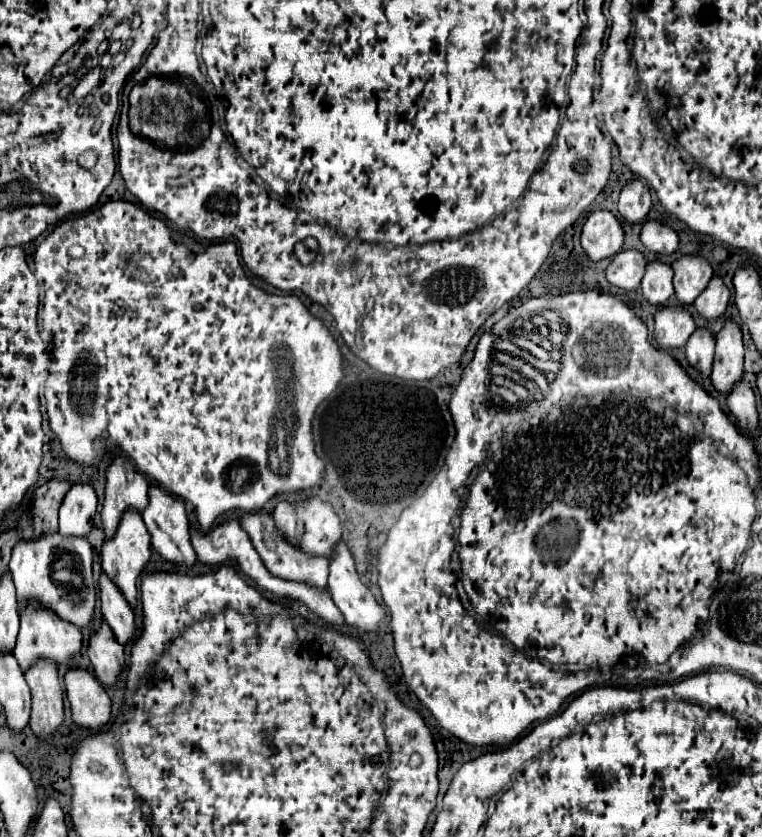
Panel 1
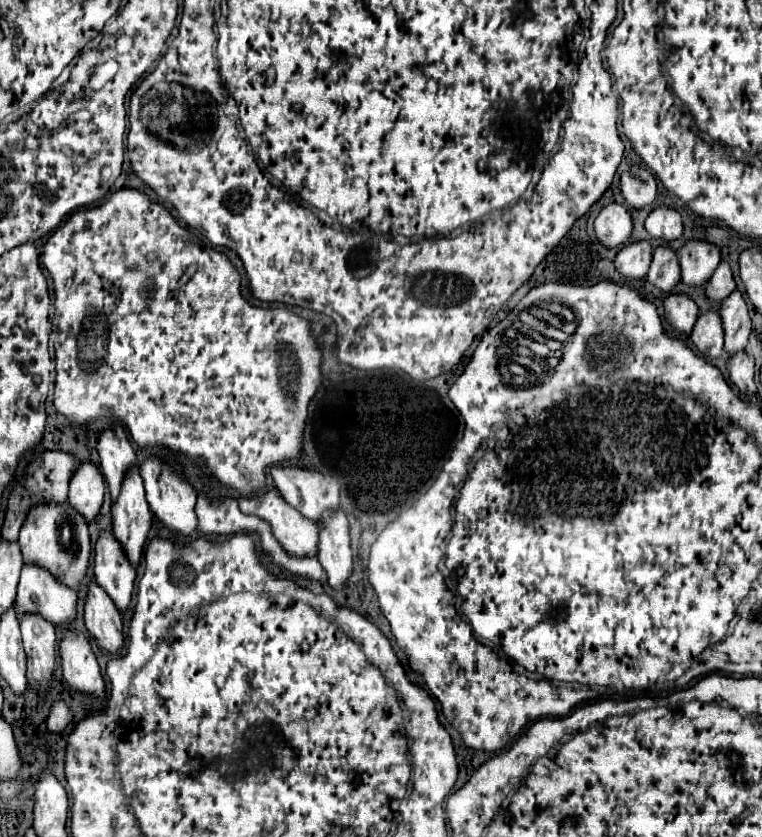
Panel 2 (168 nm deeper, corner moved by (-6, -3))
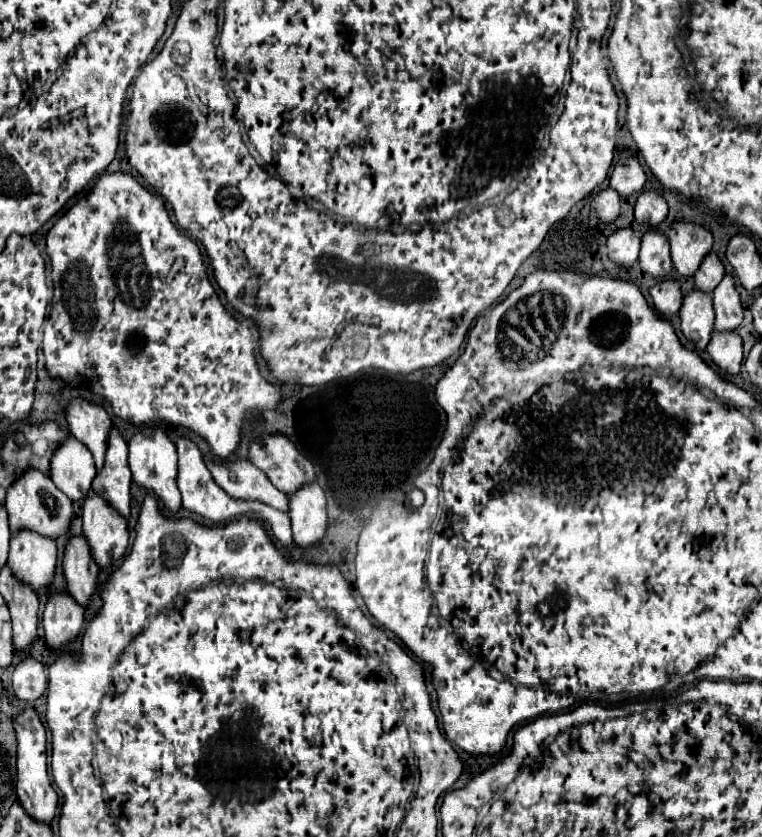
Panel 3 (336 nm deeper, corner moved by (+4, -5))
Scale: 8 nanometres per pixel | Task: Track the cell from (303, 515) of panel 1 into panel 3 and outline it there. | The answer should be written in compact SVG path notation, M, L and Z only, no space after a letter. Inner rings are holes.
M282 432L266 434L260 442L250 442L250 462L266 472L270 482L286 494L316 478L312 462Z

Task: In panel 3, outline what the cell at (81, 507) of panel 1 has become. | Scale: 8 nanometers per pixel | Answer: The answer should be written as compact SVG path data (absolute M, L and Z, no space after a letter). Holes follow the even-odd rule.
M74 436L64 438L52 452L50 478L74 502L84 498L96 476L94 458L88 448Z

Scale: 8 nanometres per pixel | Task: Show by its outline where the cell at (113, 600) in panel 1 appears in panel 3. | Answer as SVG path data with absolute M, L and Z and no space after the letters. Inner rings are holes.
M88 490L84 498L84 536L90 542L98 566L120 560L128 548L126 518L118 514L100 494Z

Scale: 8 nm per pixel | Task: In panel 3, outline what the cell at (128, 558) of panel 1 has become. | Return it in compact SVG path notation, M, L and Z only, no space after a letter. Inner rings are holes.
M112 426L108 434L108 450L102 470L92 480L94 492L100 492L124 518L130 514L130 468L128 468L128 444L120 430Z

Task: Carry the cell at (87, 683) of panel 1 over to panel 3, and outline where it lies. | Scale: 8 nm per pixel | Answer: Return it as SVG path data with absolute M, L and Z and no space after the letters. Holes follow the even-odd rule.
M68 590L50 592L44 608L42 626L46 630L46 644L54 650L70 644L84 622L84 608L70 596Z

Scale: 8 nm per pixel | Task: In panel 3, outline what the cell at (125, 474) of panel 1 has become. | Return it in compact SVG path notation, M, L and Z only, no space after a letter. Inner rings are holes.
M72 398L66 406L66 420L70 434L88 446L88 450L94 456L96 468L100 470L104 464L108 432L112 428L108 412L96 402L88 402L84 398Z

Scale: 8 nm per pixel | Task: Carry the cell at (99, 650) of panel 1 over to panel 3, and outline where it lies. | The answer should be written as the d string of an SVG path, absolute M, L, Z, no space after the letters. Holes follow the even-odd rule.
M82 534L70 538L64 550L64 576L68 582L68 590L78 604L86 606L90 602L90 596L98 586L98 570L100 568L92 558L86 538Z

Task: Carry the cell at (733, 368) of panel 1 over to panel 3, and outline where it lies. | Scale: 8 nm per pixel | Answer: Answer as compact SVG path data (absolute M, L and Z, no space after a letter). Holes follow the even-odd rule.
M726 274L718 288L712 292L714 296L714 312L716 312L716 324L714 330L724 332L724 330L734 330L742 324L744 310L740 302L740 294L736 292L734 278Z

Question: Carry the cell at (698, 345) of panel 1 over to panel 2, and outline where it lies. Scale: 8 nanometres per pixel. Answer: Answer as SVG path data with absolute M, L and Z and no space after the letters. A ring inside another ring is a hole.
M704 312L700 314L692 334L692 344L702 352L708 360L716 360L722 356L722 344L724 344L724 328L722 320L716 312Z

